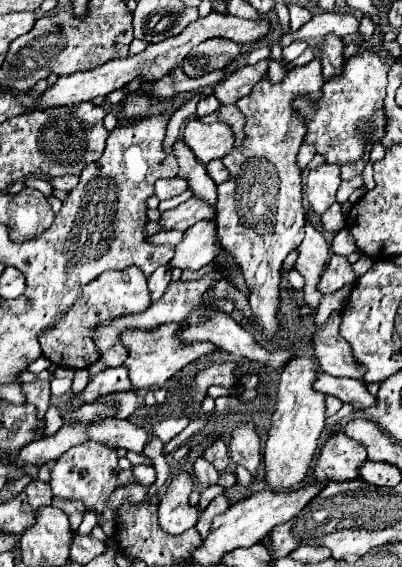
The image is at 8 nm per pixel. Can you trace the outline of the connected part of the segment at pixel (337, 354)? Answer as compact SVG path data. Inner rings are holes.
M333 312L325 326L317 328L313 334L315 360L321 372L329 376L353 376L361 378L361 366L353 360L349 344L339 336L341 314Z

